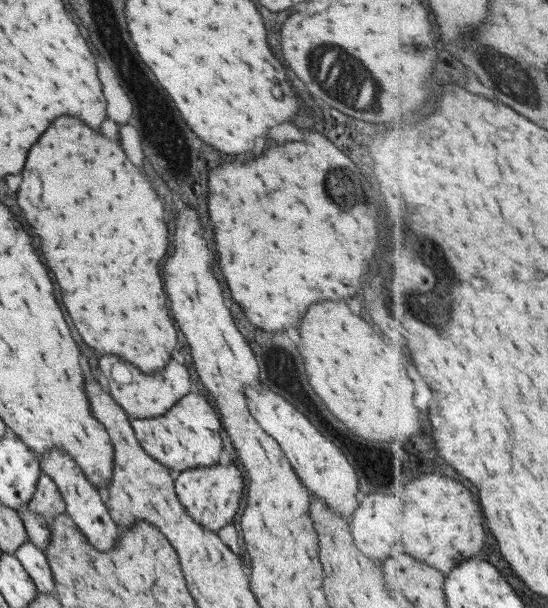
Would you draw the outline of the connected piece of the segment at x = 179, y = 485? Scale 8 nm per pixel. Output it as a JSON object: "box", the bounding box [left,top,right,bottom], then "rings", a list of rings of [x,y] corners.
{"box":[174,463,243,532],"rings":[[[218,463],[209,467],[190,467],[180,471],[174,481],[174,492],[179,503],[185,508],[187,515],[203,529],[216,532],[221,529],[237,513],[237,505],[241,501],[243,479],[237,466]]]}

